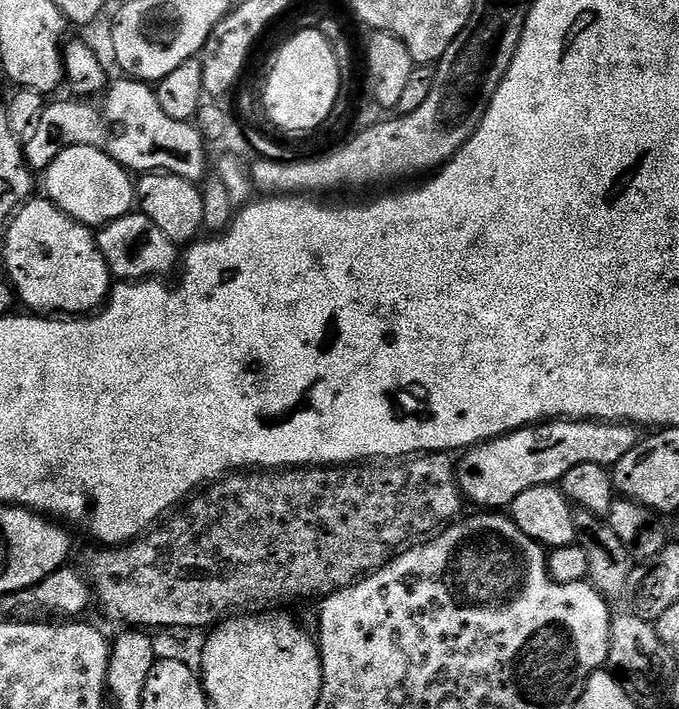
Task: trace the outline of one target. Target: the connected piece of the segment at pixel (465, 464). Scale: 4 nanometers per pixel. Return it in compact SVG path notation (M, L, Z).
M545 420L539 424L530 424L526 428L519 428L507 432L505 436L496 436L482 444L476 444L467 449L455 461L456 481L460 487L465 501L472 500L484 510L504 510L522 494L534 486L550 484L559 485L564 479L566 470L574 470L574 466L582 464L601 464L606 469L611 469L617 462L631 450L638 439L637 429L627 422L601 422L599 420Z

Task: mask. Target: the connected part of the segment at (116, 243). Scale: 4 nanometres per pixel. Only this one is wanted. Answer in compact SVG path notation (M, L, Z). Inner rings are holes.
M129 214L103 225L96 236L96 244L102 250L102 258L106 258L113 277L120 282L164 278L178 264L177 245L172 244L170 238L166 238L166 234L162 234L162 230L142 214Z

